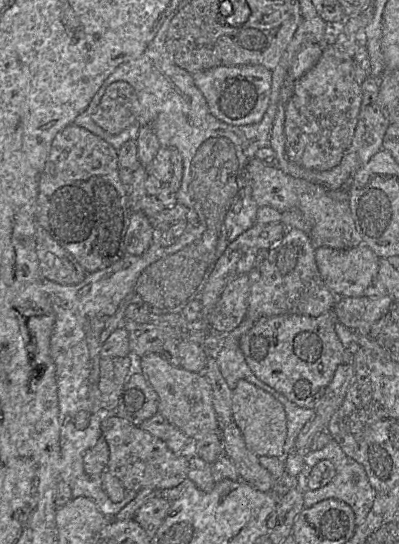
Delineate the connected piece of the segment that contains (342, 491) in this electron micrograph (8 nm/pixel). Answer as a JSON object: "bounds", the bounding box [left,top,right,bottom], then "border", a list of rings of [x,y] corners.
{"bounds":[303,439,377,526],"border":[[[334,439],[321,449],[309,449],[304,453],[304,462],[309,469],[321,460],[329,460],[332,462],[335,466],[336,474],[327,485],[316,490],[304,490],[303,498],[305,508],[309,508],[326,499],[336,499],[351,507],[355,515],[355,524],[356,526],[360,526],[366,521],[377,496],[377,492],[371,486],[364,467],[347,456]]]}

